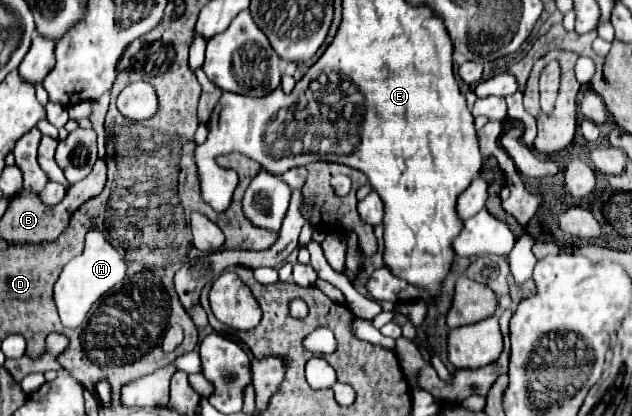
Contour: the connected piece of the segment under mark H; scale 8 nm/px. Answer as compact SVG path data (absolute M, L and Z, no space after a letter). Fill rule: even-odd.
M95 227L90 229L85 237L85 246L81 255L73 258L62 270L53 289L53 299L59 309L61 323L65 327L82 327L85 325L91 305L99 301L103 295L121 289L127 273L127 261L117 247L109 243L105 231ZM69 295L69 297L63 297Z

